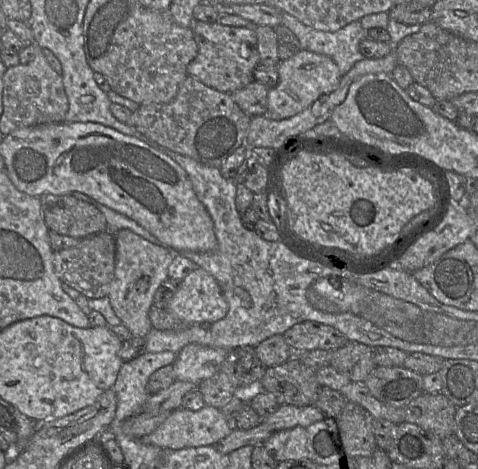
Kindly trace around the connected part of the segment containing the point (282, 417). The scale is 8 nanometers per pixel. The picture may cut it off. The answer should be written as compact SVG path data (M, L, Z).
M283 404L266 417L264 422L272 431L289 429L295 426L306 428L310 424L325 418L322 411L315 405L294 406Z

